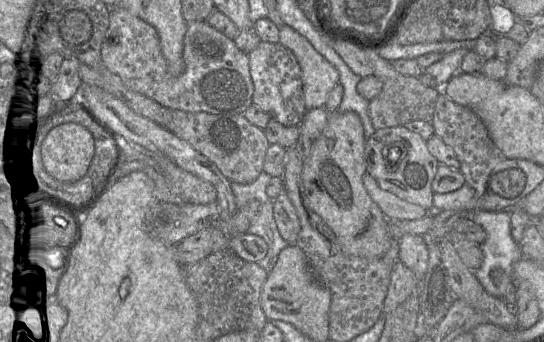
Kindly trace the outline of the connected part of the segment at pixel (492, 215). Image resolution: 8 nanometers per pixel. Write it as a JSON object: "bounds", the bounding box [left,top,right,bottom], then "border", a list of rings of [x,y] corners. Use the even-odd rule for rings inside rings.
{"bounds":[465,210,523,298],"border":[[[472,210],[465,213],[465,217],[481,225],[486,232],[486,239],[480,244],[483,262],[478,269],[471,271],[489,294],[500,298],[491,272],[500,268],[513,278],[514,265],[523,258],[520,244],[511,235],[511,213],[506,210]]]}

